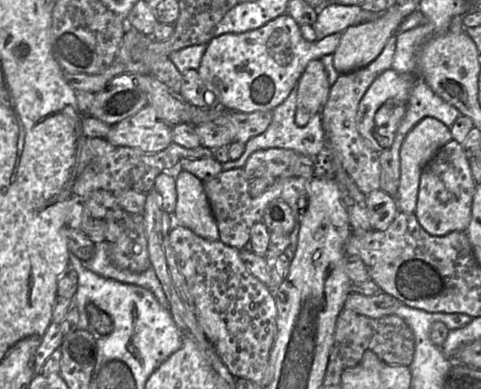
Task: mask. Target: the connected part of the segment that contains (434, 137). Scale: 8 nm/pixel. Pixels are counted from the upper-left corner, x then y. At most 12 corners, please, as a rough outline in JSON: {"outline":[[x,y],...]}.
{"outline":[[433,117],[408,132],[400,149],[396,196],[415,212],[422,171],[451,139]]}

